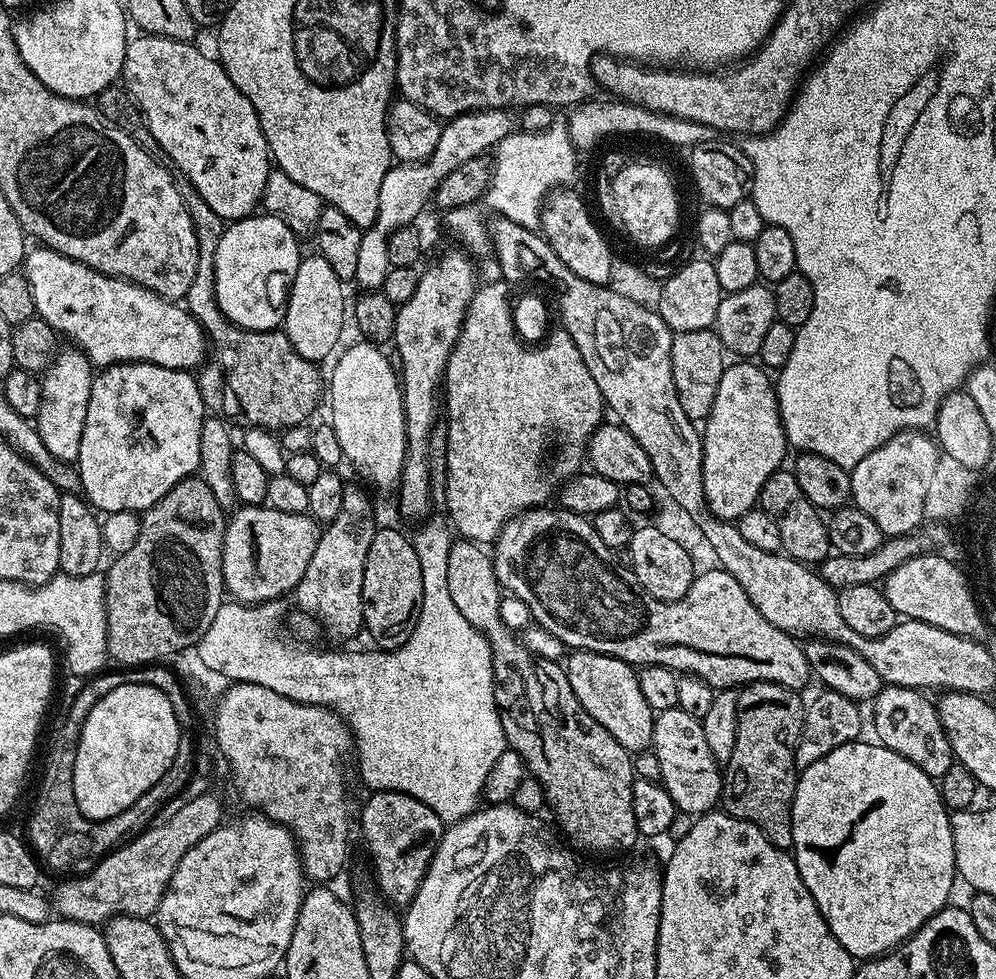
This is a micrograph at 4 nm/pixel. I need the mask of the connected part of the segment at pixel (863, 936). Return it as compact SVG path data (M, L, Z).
M853 742L838 746L838 750L830 750L826 758L818 758L818 762L806 766L799 773L792 803L792 847L790 849L796 858L798 870L802 874L802 882L806 882L806 890L810 890L834 938L838 938L838 942L842 942L845 950L860 962L882 956L912 937L930 917L945 908L949 903L948 895L952 892L952 883L957 883L958 880L950 809L944 805L937 781L922 770L918 770L914 762L902 758L902 754L894 754L894 750L890 750L885 744L864 743Z

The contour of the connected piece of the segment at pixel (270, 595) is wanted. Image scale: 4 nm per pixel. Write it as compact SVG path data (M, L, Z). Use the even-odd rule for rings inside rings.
M264 504L237 507L224 525L222 574L227 595L233 601L255 606L287 597L287 592L295 593L310 558L314 558L321 531L321 521L307 512L287 512Z

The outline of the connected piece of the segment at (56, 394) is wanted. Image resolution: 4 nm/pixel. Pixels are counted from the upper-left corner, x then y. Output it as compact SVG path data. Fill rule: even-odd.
M75 346L57 351L52 365L43 373L42 406L35 418L36 432L42 438L42 446L54 454L54 458L75 462L78 450L82 450L82 430L86 426L86 406L90 406L90 390L94 379L94 365Z

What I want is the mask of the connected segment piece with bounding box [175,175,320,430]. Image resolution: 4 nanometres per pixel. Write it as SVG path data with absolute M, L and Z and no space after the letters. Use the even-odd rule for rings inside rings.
M177 175L175 181L198 238L198 270L194 270L194 282L190 282L190 290L184 295L183 303L210 341L210 351L198 372L205 409L214 416L241 420L241 425L250 428L283 430L305 423L320 396L320 372L316 369L319 367L302 358L302 354L290 346L290 338L283 330L251 332L249 328L240 328L224 317L216 301L214 254L218 254L218 242L226 222L210 210L206 198L194 190L187 178Z

